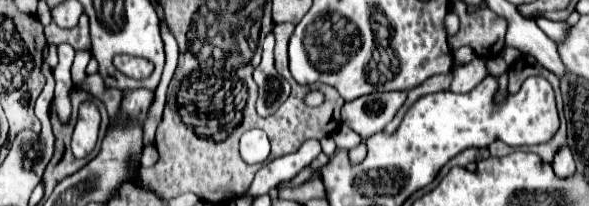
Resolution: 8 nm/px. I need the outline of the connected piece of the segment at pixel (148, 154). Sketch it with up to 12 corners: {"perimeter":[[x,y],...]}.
{"perimeter":[[154,144],[143,149],[141,166],[153,166],[159,158]]}

